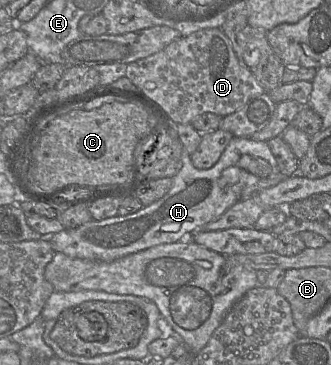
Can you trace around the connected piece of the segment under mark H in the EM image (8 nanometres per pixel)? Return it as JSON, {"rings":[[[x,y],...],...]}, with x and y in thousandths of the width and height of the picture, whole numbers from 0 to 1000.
{"rings":[[[704,375],[662,438],[631,463],[586,458],[574,422],[553,408],[547,460],[523,485],[520,512],[486,545],[381,592],[278,600],[239,622],[196,625],[157,647],[127,652],[148,655],[166,690],[218,707],[308,718],[335,718],[471,671],[562,658],[728,548],[737,507],[713,501],[671,515],[665,488],[677,463],[719,455],[722,436],[740,422],[804,438],[819,455],[819,477],[846,471],[807,389],[773,386],[755,375]]]}

